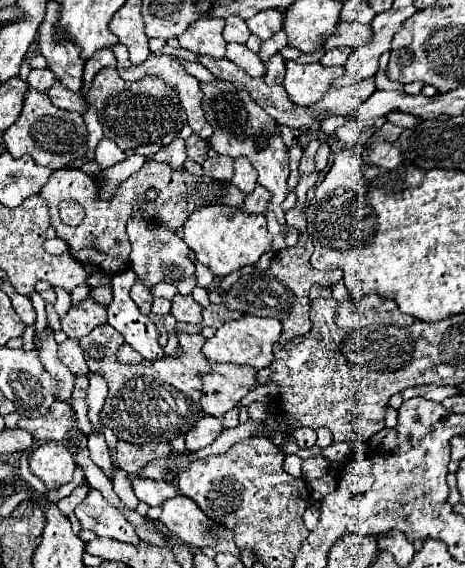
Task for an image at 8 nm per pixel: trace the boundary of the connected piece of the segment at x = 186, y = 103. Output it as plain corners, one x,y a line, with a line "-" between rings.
116,44
112,50
114,50
116,58
118,58
118,72
120,72
120,78
132,82
132,80
140,80
140,78
146,76
146,74
160,76
160,78
164,80
164,84
168,84
170,88
174,88
174,90
178,92
178,96
180,96
180,100
182,100
182,106
184,106
184,110
186,110
186,116
188,116
188,126
192,128
192,132
198,134
198,136
204,138
204,140
208,140
208,138
212,136
212,126
206,122
204,108
202,108
202,98
204,98
204,94
202,94
202,90
200,90
200,82
198,82
196,78
192,78
192,76
186,72
186,68
184,68
184,64
180,62
180,58
168,56
168,54
158,54
158,56
150,56
146,62
142,62
142,64
138,66
138,70
136,70
136,68
130,70
132,64
130,64
130,60
128,60
128,50
126,50
122,44

